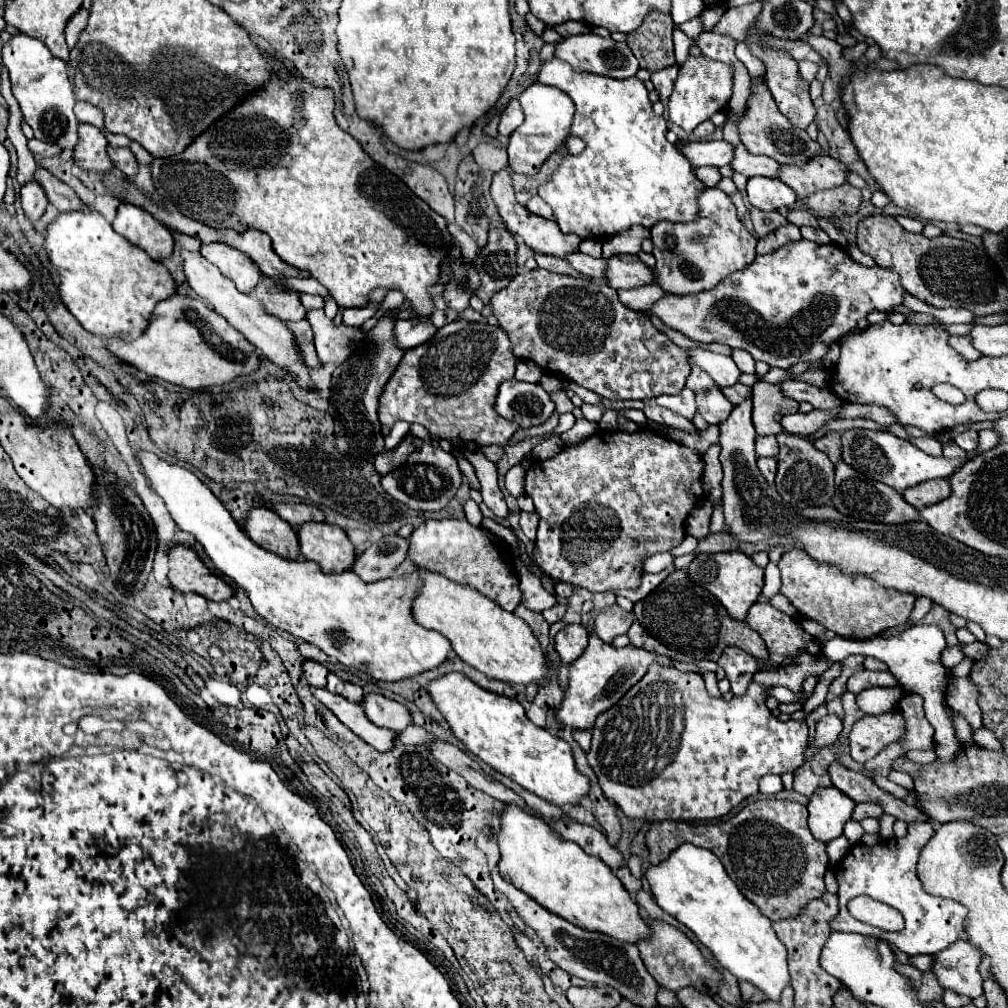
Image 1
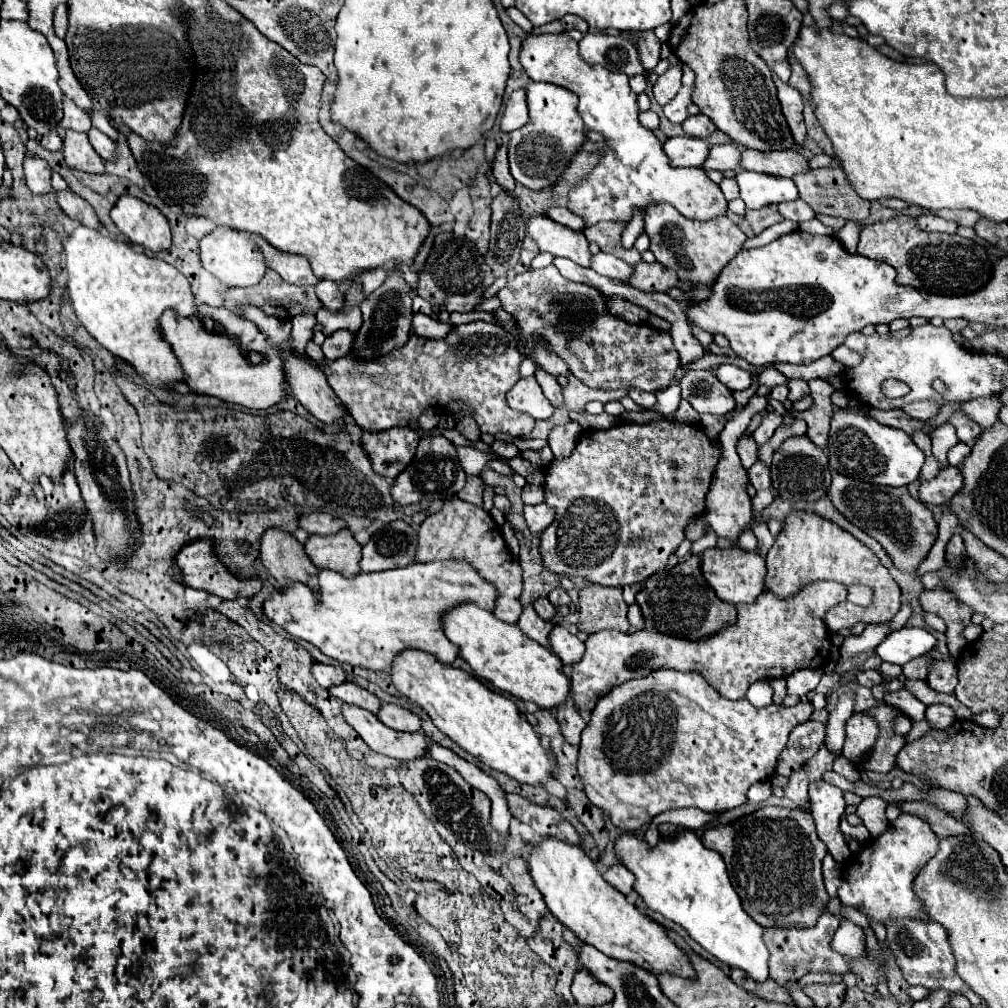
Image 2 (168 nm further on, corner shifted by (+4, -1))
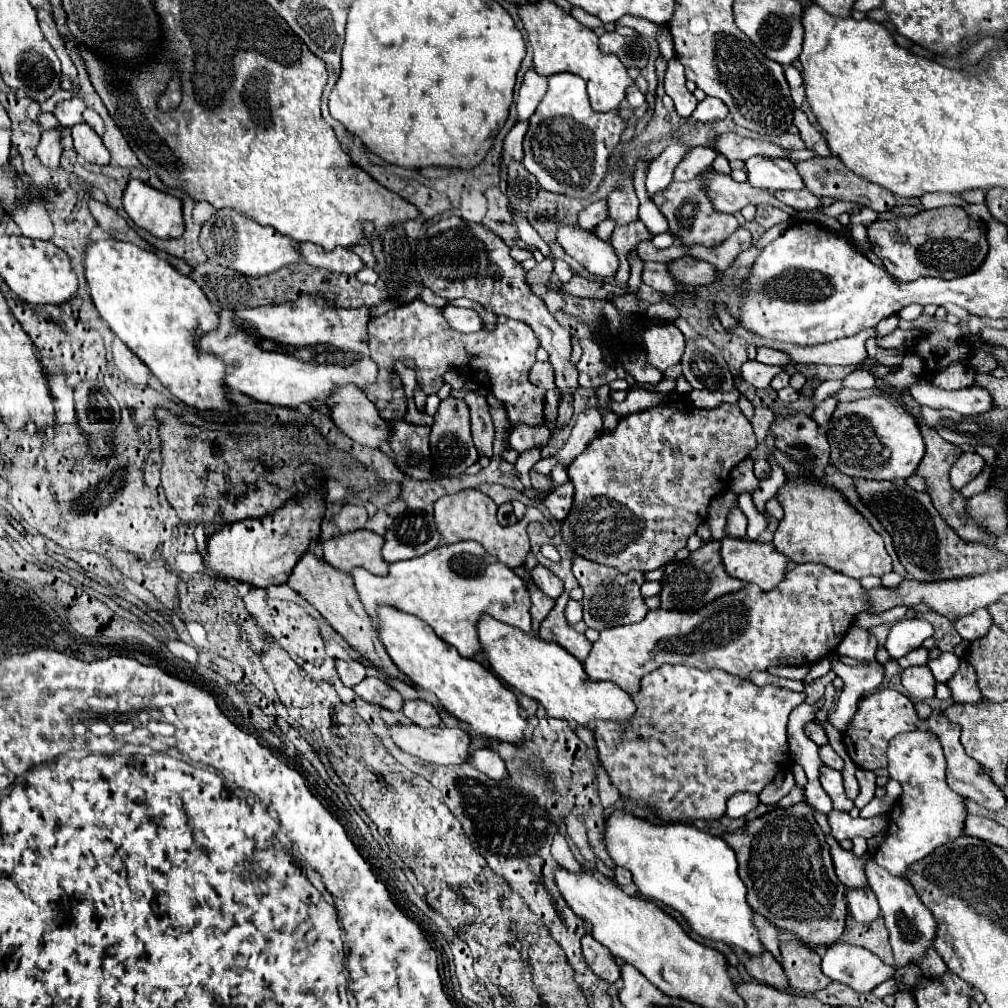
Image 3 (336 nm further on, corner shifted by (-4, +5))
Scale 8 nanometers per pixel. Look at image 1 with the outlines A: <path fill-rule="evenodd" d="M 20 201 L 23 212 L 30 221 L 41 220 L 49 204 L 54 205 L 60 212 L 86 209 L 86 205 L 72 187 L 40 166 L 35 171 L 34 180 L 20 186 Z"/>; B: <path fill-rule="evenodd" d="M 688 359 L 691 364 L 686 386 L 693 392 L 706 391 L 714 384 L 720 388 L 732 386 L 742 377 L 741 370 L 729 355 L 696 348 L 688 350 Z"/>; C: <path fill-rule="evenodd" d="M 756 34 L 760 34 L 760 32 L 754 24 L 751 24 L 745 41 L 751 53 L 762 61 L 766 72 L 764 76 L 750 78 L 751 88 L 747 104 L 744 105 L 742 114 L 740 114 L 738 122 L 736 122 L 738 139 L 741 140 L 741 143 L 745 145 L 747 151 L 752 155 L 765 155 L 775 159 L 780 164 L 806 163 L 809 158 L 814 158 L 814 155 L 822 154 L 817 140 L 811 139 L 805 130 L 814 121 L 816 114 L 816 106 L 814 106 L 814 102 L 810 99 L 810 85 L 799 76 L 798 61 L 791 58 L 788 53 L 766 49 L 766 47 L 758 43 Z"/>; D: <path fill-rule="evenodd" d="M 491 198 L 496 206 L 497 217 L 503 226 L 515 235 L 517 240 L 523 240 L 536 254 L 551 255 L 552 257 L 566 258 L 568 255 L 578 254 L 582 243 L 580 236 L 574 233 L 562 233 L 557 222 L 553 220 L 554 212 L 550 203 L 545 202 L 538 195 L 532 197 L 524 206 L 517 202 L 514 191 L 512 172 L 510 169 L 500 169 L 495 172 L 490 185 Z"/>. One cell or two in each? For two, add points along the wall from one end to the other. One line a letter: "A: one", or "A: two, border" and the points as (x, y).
A: two, border (34, 180), (42, 186), (50, 203)
B: two, border (691, 363), (699, 365), (714, 383)
C: two, border (764, 76), (766, 86), (772, 94), (777, 107), (793, 125), (804, 130)
D: two, border (523, 206), (537, 215), (552, 219)

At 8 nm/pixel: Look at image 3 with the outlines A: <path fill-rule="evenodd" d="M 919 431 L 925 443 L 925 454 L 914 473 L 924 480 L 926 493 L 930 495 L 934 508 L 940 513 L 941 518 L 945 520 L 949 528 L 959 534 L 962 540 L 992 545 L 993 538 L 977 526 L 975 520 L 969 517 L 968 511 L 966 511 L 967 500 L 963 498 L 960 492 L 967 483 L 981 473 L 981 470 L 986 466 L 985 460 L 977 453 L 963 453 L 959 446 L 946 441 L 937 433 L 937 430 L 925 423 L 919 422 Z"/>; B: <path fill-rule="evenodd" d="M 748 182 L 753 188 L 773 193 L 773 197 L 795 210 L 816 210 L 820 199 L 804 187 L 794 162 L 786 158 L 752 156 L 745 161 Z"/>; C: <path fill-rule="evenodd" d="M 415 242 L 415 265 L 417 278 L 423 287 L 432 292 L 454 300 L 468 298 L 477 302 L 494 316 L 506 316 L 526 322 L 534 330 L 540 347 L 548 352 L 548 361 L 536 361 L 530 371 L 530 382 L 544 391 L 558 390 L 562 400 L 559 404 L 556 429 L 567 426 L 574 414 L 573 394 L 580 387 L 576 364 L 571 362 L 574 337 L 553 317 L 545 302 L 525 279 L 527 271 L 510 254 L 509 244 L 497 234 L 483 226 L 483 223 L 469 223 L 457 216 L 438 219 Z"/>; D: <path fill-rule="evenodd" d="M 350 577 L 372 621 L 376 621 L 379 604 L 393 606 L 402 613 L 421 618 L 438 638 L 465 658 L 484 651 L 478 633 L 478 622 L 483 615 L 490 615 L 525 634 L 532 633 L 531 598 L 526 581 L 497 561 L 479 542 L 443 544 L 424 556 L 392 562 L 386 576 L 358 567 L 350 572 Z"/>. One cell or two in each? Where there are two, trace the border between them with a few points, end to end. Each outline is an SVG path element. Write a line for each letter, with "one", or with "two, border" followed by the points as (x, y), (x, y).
A: two, border (963, 453), (952, 464), (947, 475), (950, 485), (959, 491)
B: two, border (804, 187), (800, 189), (776, 189), (771, 192)
C: two, border (548, 360), (554, 371), (556, 388)
D: one

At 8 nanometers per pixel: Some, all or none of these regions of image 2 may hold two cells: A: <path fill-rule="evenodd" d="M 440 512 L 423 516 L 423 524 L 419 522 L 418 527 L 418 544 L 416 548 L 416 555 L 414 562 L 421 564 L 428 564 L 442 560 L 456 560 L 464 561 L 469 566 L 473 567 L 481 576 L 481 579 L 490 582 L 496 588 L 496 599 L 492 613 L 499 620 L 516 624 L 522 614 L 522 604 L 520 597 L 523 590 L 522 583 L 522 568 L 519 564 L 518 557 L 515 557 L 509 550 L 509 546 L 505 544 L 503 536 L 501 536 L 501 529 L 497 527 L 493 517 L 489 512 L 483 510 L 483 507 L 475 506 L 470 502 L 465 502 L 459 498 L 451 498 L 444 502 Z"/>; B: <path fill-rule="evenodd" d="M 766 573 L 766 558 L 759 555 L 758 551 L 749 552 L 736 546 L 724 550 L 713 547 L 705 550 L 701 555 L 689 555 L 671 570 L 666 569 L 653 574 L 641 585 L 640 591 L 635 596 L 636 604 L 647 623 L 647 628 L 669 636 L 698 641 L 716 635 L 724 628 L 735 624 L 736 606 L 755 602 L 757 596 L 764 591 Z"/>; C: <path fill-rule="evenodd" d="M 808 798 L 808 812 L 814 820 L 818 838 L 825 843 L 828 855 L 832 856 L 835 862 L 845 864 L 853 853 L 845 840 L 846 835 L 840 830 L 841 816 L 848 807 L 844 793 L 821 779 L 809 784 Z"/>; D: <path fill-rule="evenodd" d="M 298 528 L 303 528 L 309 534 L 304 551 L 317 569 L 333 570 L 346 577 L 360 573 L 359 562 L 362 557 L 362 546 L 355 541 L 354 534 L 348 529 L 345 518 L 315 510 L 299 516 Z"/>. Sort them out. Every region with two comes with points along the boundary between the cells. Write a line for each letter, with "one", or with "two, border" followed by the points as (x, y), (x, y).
A: one
B: two, border (700, 555), (699, 568), (702, 577), (721, 600), (735, 606)
C: one
D: two, border (346, 527), (328, 534), (309, 535)

